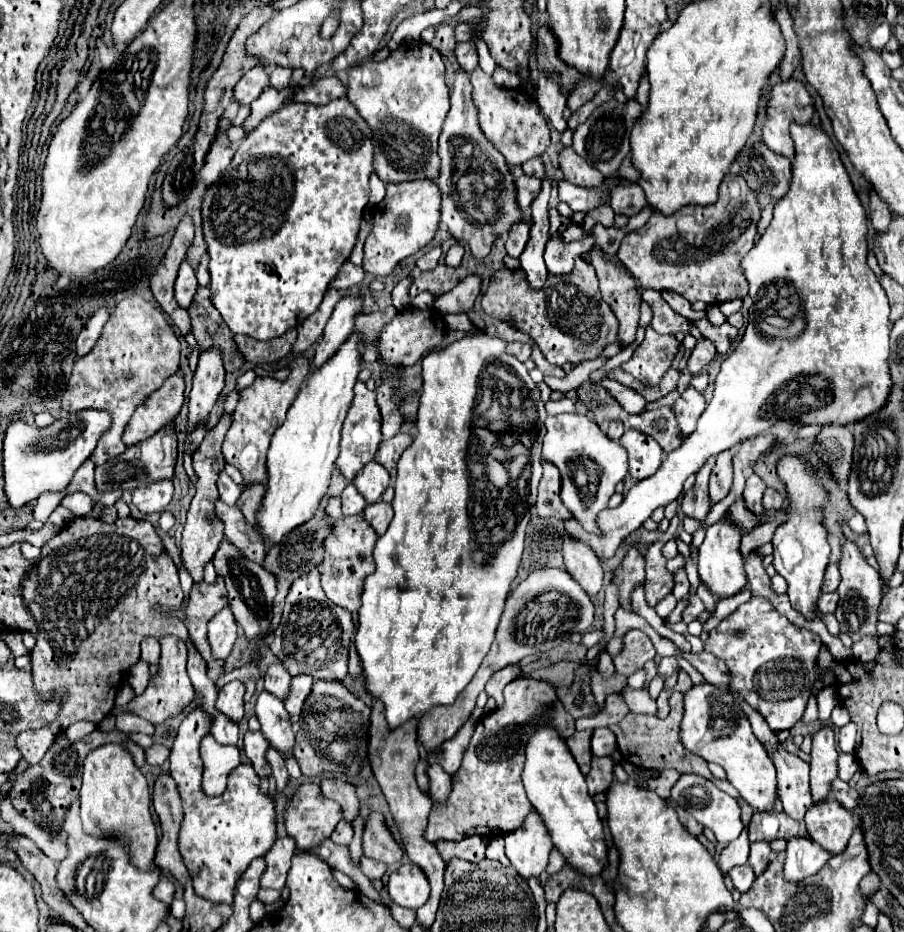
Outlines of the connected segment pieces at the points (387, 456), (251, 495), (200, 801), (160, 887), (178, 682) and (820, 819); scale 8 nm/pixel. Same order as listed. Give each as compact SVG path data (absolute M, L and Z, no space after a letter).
M400 431L400 433L396 433L392 439L380 443L380 449L378 449L378 453L376 453L376 461L390 471L390 477L392 477L392 479L396 477L396 463L398 463L400 455L404 453L404 449L406 449L410 443L412 443L412 435L406 433L406 431Z
M256 483L256 485L242 485L242 493L240 493L240 501L236 501L236 505L240 507L240 511L244 513L244 517L256 525L256 509L260 507L260 501L264 497L264 485Z
M202 709L192 711L182 721L170 753L170 775L178 785L178 793L184 805L184 821L178 837L178 847L182 861L194 881L196 895L216 903L232 903L236 881L244 869L252 859L266 855L274 843L274 801L268 793L260 791L260 779L250 765L240 765L230 773L228 787L220 797L208 797L202 793L202 759L198 745L208 733L208 715Z
M160 873L160 881L158 881L158 885L154 887L152 895L156 895L158 901L162 901L162 903L166 903L166 905L170 907L172 899L174 899L174 883L172 883L164 873Z
M160 637L162 645L162 657L160 657L160 669L156 675L152 675L146 691L142 695L136 695L128 705L114 707L112 715L120 713L134 713L152 725L166 721L168 717L178 715L194 697L194 689L190 683L190 677L186 673L186 645L178 637Z
M834 799L812 805L804 817L804 823L808 835L832 855L840 855L846 849L856 827L852 813L848 813Z

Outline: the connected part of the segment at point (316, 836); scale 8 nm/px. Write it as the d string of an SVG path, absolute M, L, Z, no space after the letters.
M306 781L302 785L298 785L298 789L294 791L294 797L286 803L286 811L284 811L284 827L286 827L286 835L292 837L298 845L298 849L312 849L318 847L326 837L330 837L330 833L334 831L334 827L338 825L338 821L342 819L342 809L340 805L336 805L336 801L324 799L320 795L320 789L314 781Z

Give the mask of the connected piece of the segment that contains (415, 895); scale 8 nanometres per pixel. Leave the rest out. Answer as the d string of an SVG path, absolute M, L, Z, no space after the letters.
M404 863L394 873L390 873L388 893L398 905L416 911L428 901L430 883L418 865Z

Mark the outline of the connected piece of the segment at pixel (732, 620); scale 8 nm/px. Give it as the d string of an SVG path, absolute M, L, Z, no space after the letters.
M752 597L710 631L704 651L714 653L728 665L732 677L728 689L756 709L774 731L784 731L792 729L804 715L818 675L816 657L820 645L816 633L792 625L784 615L776 613L766 597Z

